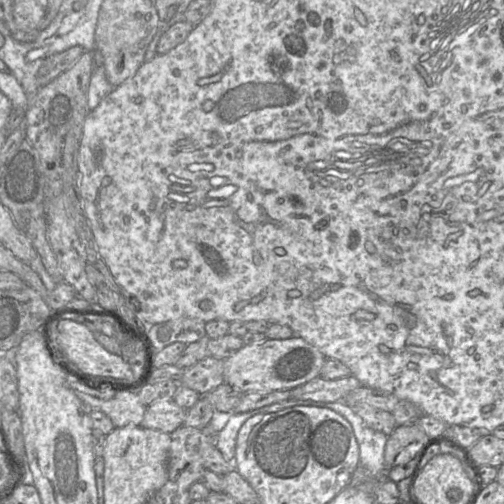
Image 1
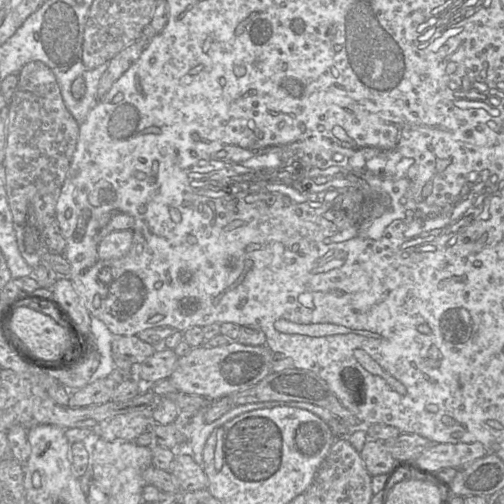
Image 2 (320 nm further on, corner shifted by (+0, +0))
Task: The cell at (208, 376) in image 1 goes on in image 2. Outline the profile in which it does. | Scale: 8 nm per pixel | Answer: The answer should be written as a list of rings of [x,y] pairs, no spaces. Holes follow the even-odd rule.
[[[156,349],[157,351],[141,364],[132,364],[131,377],[141,381],[156,382],[168,379],[176,368],[178,356],[172,349]]]

